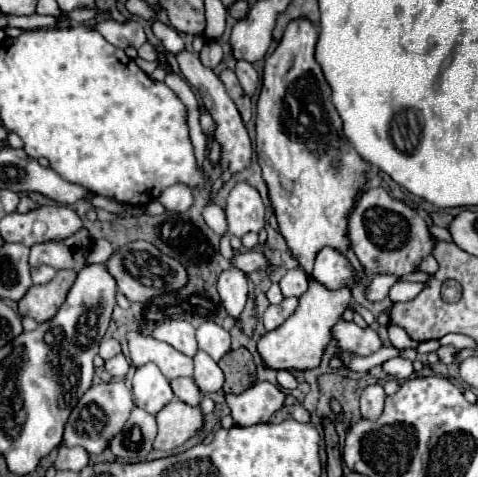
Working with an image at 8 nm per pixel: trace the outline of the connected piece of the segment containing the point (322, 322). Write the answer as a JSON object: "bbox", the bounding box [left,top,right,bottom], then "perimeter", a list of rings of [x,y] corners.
{"bbox":[257,285,349,371],"perimeter":[[[309,285],[309,289],[299,297],[299,307],[285,321],[285,325],[279,325],[257,341],[257,351],[263,359],[263,365],[275,371],[305,371],[317,367],[321,363],[323,351],[329,345],[329,325],[341,319],[341,313],[349,307],[349,301],[349,289],[341,289],[341,293],[329,293],[329,289],[321,289],[321,285]]]}

